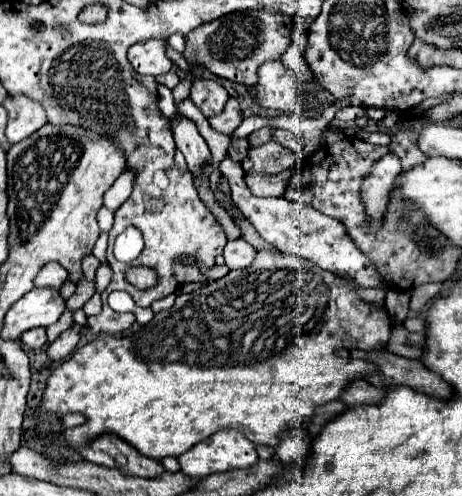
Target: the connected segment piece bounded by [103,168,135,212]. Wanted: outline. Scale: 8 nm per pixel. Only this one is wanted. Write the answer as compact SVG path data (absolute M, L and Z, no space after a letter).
M127 168L127 170L113 182L113 186L105 192L105 196L103 196L105 208L109 208L111 212L115 212L115 210L131 196L133 180L135 180L135 174L133 174L131 168Z

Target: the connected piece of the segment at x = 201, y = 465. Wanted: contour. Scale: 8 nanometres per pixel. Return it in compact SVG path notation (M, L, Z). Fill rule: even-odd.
M221 430L209 440L195 444L189 452L177 456L181 472L193 478L205 478L209 474L227 472L235 468L249 468L259 458L255 444L249 442L239 430Z

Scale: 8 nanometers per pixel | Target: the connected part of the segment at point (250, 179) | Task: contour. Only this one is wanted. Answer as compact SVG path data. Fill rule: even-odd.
M297 166L283 170L277 176L265 176L265 174L247 174L245 182L257 196L283 196L287 190L289 180L295 176Z

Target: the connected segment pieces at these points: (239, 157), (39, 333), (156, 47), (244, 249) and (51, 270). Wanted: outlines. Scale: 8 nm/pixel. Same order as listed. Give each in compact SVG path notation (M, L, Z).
M231 138L231 142L229 142L229 150L227 150L227 156L233 160L233 162L237 162L237 164L241 164L243 162L243 158L247 156L247 150L249 150L249 144L247 144L247 140L235 140L235 138Z
M33 328L33 330L27 330L25 336L21 336L21 344L29 346L29 348L41 348L43 344L47 342L47 334L45 334L45 328Z
M145 40L139 44L133 44L127 52L127 58L135 72L139 74L151 74L159 76L171 70L171 60L165 56L165 44L163 40Z
M243 238L229 240L223 250L223 258L225 258L225 264L229 266L229 270L239 270L239 268L249 266L253 262L253 256L255 256L255 248L245 246Z
M49 262L49 264L45 264L45 268L41 268L41 272L37 274L35 286L37 286L37 288L55 288L55 290L59 290L65 280L67 280L65 270L59 268L57 262Z

